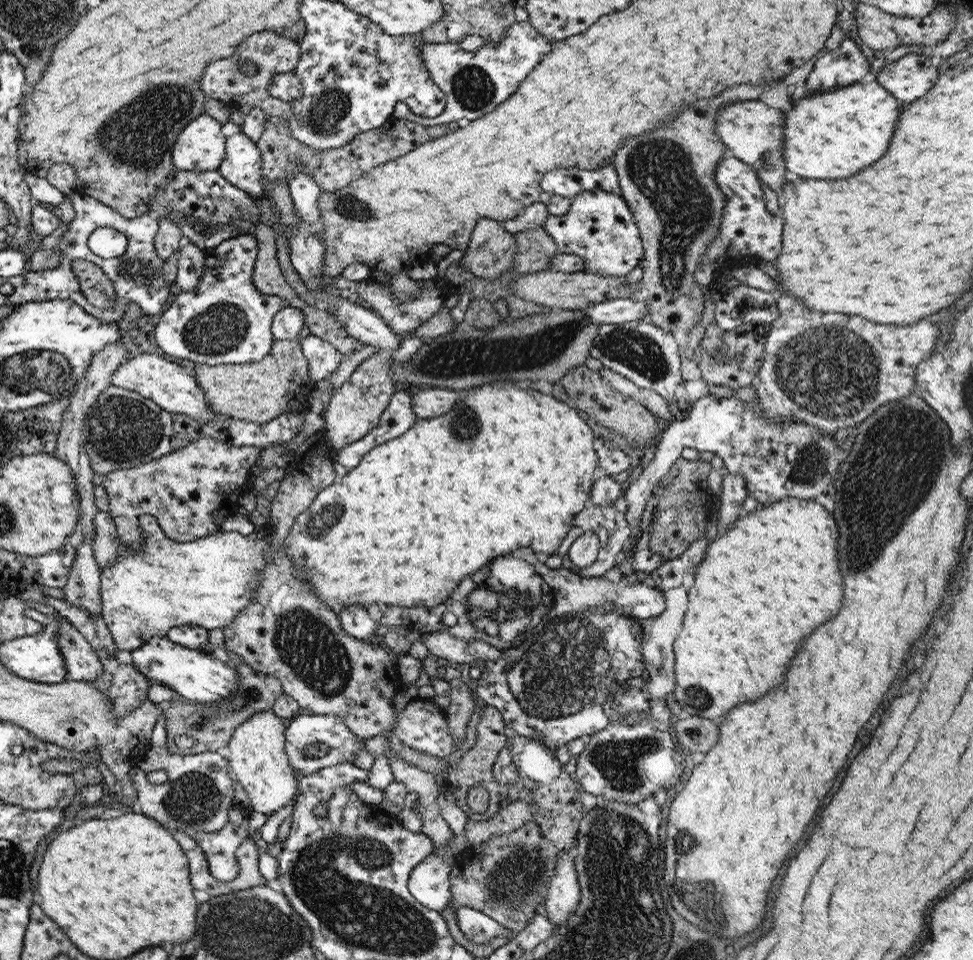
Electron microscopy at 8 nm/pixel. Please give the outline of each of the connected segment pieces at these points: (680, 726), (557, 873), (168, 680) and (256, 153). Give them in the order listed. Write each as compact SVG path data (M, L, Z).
M690 716L676 722L676 734L681 747L687 747L691 753L708 753L718 742L719 721L700 716Z
M564 851L564 854L560 853L556 860L545 900L546 917L552 922L554 928L560 928L560 925L566 923L569 915L578 906L580 898L574 858Z
M154 636L141 648L126 655L126 657L132 662L131 666L149 682L168 686L184 699L194 703L217 704L222 700L227 700L238 685L235 668L205 652L202 647L193 650L175 644L168 637Z
M240 131L226 139L226 155L217 170L238 190L267 200L270 187L261 174L261 154L256 143Z

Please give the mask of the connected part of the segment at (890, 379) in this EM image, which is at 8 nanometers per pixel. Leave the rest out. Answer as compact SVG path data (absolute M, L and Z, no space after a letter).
M780 296L780 313L778 313L778 319L768 324L770 328L766 333L766 345L764 345L764 360L762 361L760 370L756 373L754 381L751 386L754 386L756 390L756 402L764 408L764 414L768 420L772 420L772 424L780 424L780 422L786 422L786 420L792 420L792 422L804 422L804 424L810 424L814 428L818 428L820 432L824 434L836 434L838 430L844 430L844 428L853 428L859 425L864 419L868 418L876 409L880 408L886 403L893 403L899 401L902 398L907 397L910 393L914 392L915 386L914 370L916 370L918 364L922 361L926 361L935 352L936 342L940 338L940 330L928 320L922 320L918 324L906 325L893 325L893 324L876 324L876 322L870 322L860 318L860 316L844 316L844 314L818 314L818 312L812 312L808 310L806 306L798 304L798 300L790 298L790 296Z

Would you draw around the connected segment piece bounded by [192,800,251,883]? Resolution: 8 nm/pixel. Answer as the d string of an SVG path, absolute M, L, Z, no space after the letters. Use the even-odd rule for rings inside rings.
M235 800L224 827L192 836L206 855L210 875L218 881L227 883L239 875L238 850L248 832L250 811L250 807L242 808Z

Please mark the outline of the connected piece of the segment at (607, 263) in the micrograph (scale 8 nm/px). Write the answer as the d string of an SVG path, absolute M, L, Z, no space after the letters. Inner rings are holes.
M600 188L580 192L571 200L568 212L563 216L549 216L546 230L556 241L558 253L575 254L584 258L585 272L594 272L600 276L627 276L644 256L641 230L637 221L618 194L605 192Z

